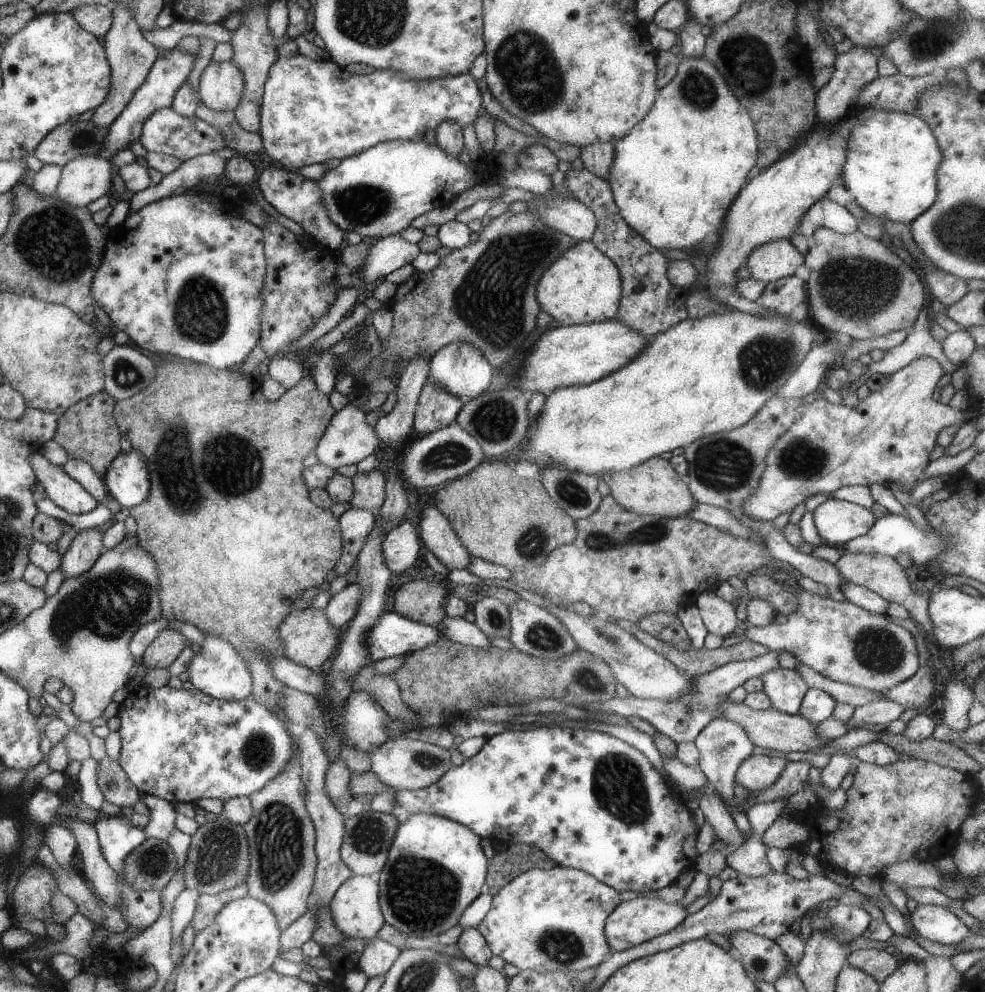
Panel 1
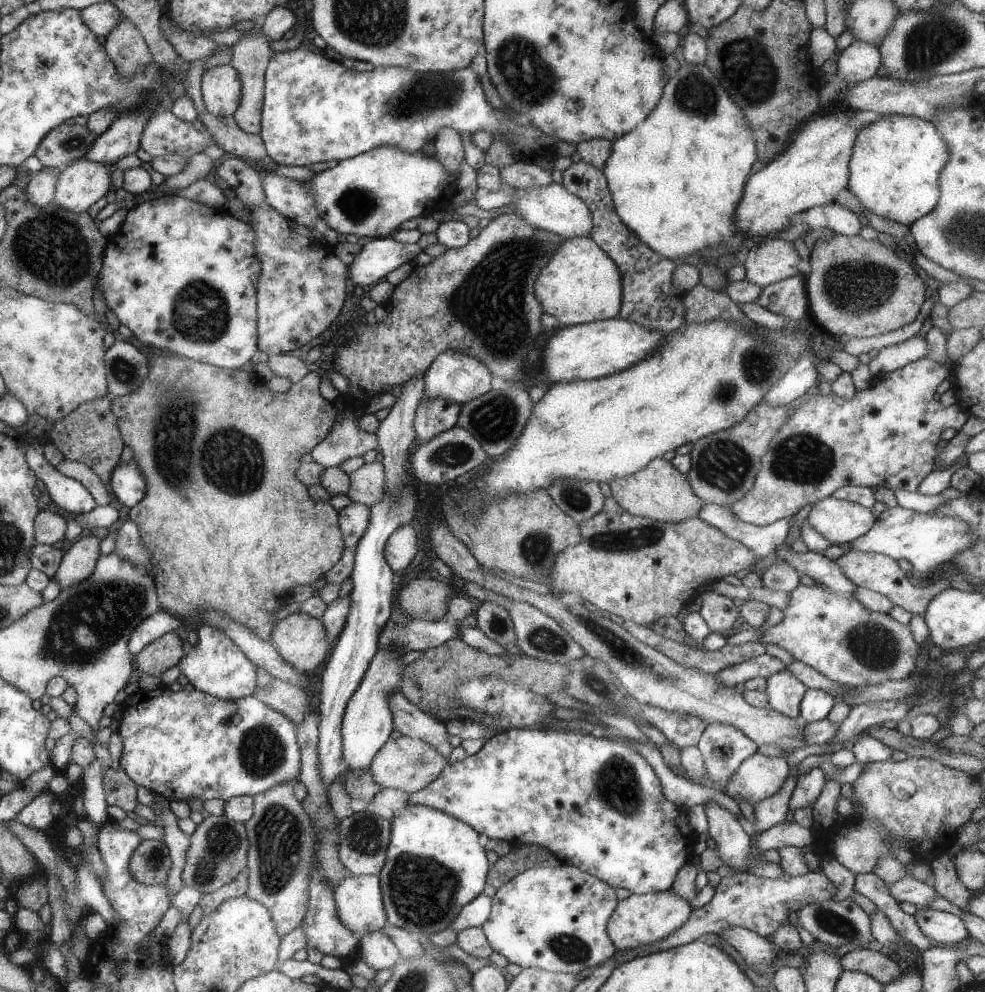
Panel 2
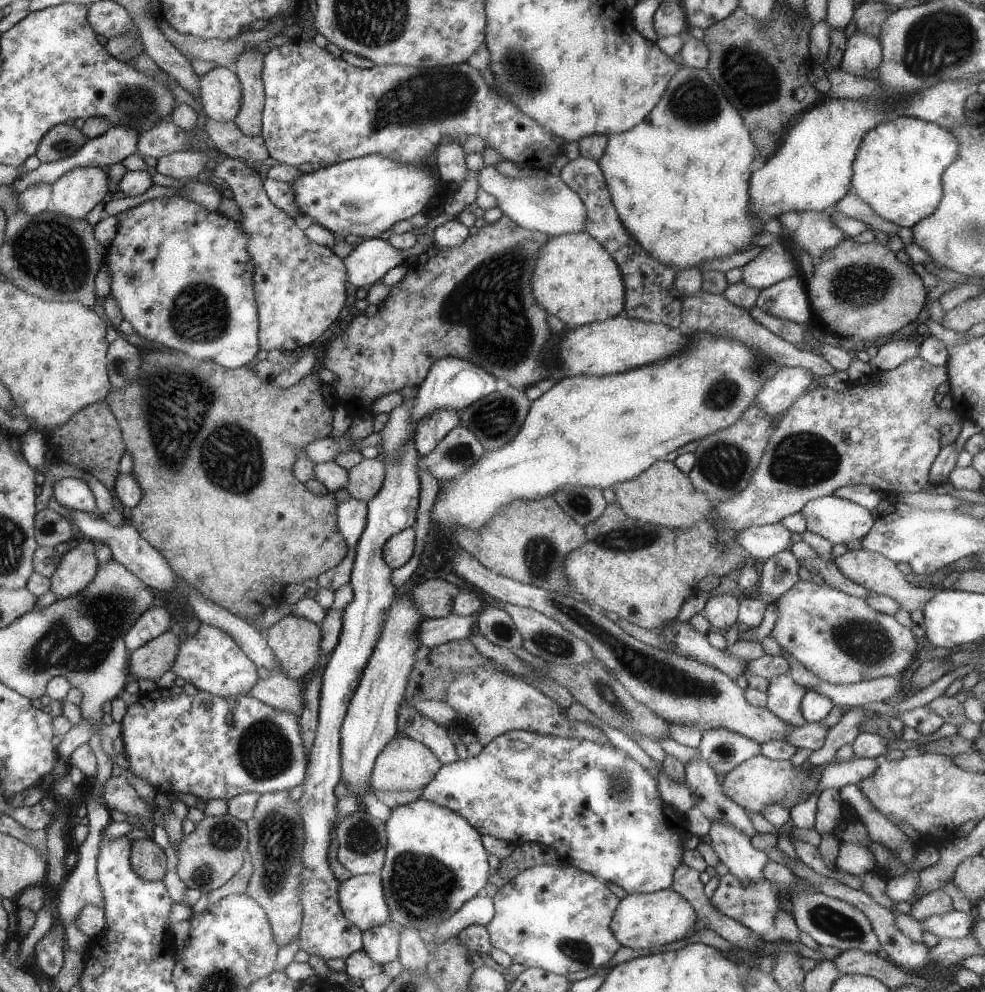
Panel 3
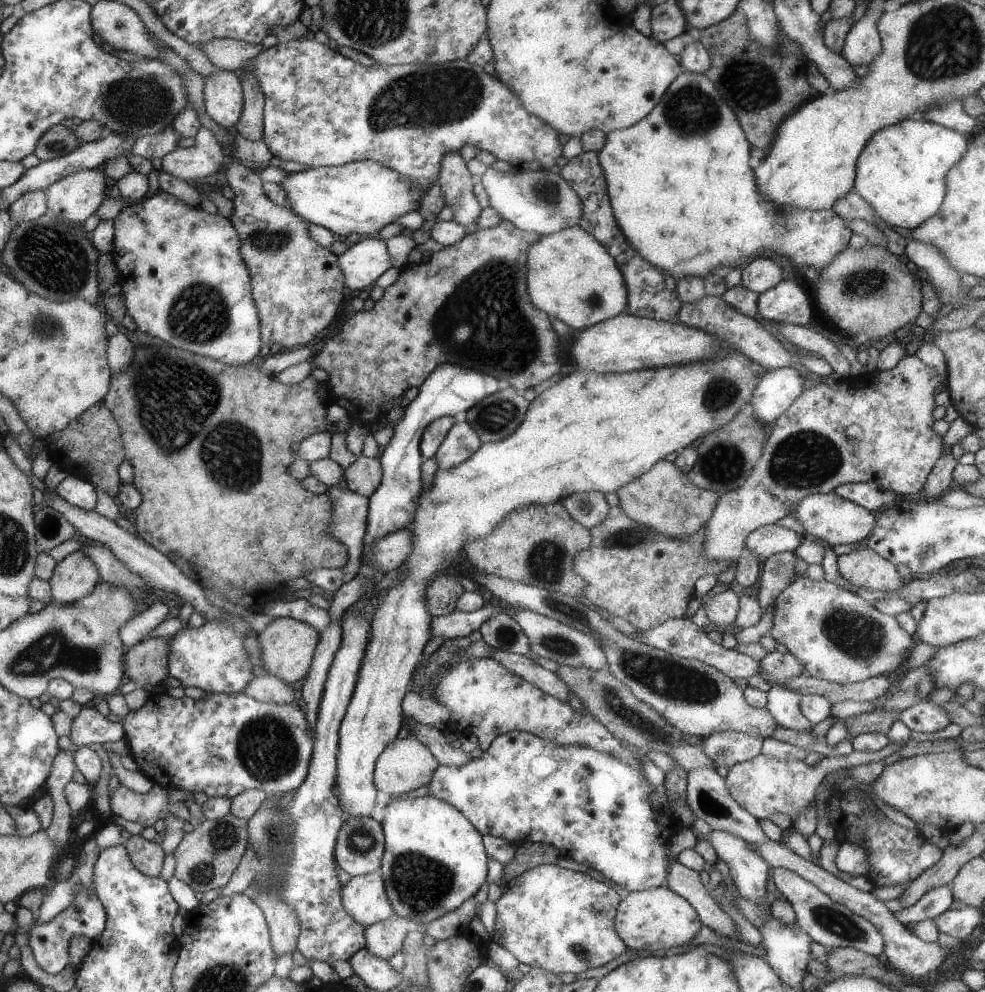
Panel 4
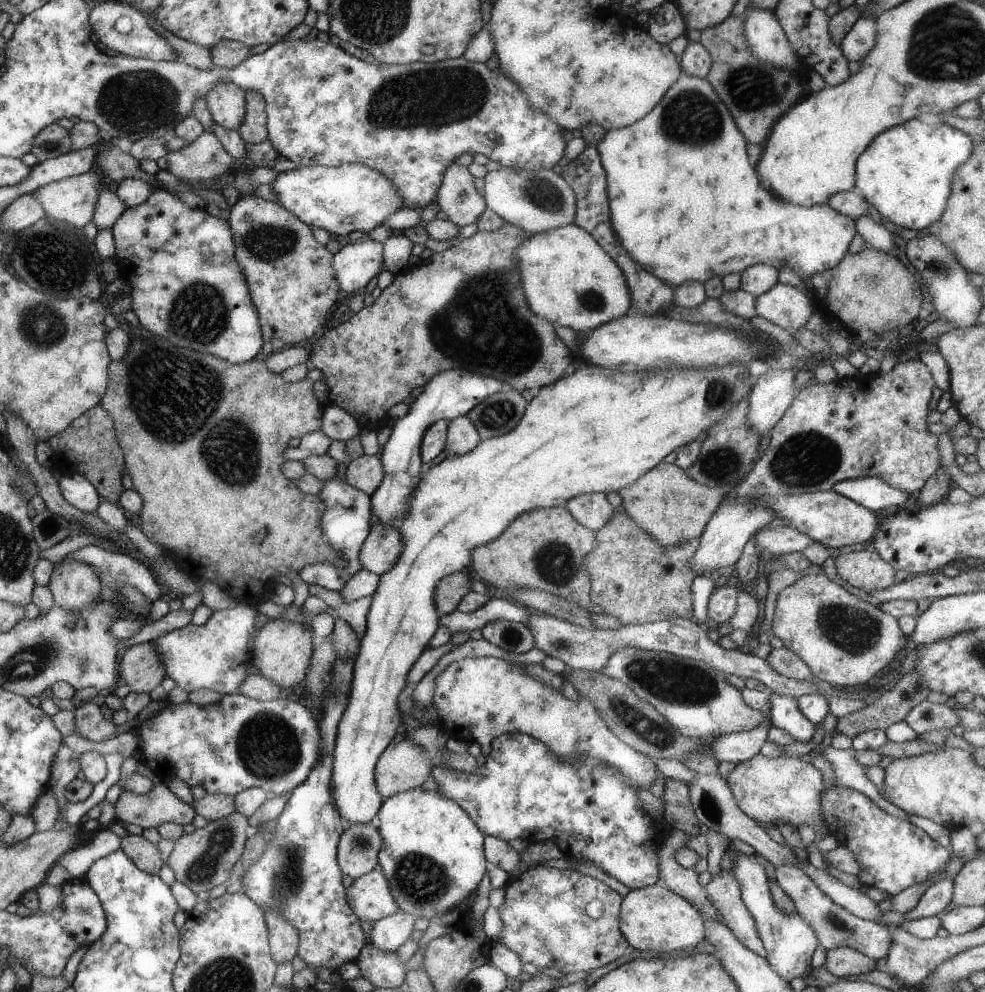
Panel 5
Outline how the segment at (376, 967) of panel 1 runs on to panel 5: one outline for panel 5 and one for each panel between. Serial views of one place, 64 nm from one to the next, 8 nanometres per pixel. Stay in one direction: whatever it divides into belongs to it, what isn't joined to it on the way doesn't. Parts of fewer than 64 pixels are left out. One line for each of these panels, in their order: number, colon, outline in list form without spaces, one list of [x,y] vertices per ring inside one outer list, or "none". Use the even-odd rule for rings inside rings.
2: [[[383,928],[373,934],[361,936],[357,952],[361,954],[363,962],[367,962],[367,966],[371,966],[375,972],[395,966],[399,962],[399,948],[393,944],[391,936],[383,932]]]
3: [[[387,918],[387,922],[371,926],[371,930],[363,932],[363,950],[369,956],[369,960],[377,964],[387,964],[389,960],[395,960],[399,956],[399,936],[403,930],[411,930],[411,926],[399,924],[393,918]]]
4: [[[393,914],[391,918],[365,928],[365,948],[381,960],[389,960],[397,950],[403,948],[403,940],[411,930],[415,930],[415,924],[409,918]]]
5: [[[397,910],[395,914],[381,918],[379,922],[373,924],[371,932],[371,946],[377,946],[383,952],[395,952],[415,930],[413,924],[417,918],[413,914]]]

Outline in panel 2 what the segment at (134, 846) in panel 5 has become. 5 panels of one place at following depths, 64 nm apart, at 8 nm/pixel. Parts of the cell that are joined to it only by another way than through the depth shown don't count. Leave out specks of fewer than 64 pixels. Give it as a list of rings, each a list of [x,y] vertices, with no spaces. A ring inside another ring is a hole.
[[[141,840],[137,850],[131,854],[129,870],[139,884],[163,886],[173,860],[167,856],[167,848],[159,840]]]

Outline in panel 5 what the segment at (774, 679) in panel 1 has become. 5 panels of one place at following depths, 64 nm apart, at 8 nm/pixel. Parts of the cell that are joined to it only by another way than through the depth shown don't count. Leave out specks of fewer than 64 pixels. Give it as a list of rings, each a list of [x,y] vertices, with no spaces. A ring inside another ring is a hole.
[[[773,694],[773,700],[771,700],[771,702],[773,702],[773,704],[771,704],[771,710],[769,710],[771,726],[783,730],[785,734],[789,734],[795,742],[813,744],[807,760],[809,760],[809,758],[817,758],[817,756],[825,756],[825,748],[813,740],[813,736],[815,736],[815,726],[817,726],[817,724],[813,724],[811,720],[807,720],[807,718],[799,712],[795,698],[775,696],[775,694]]]

